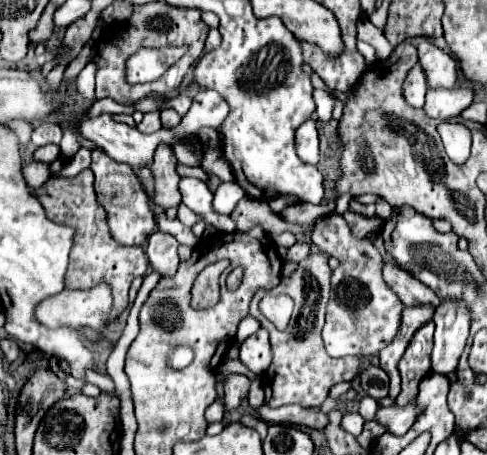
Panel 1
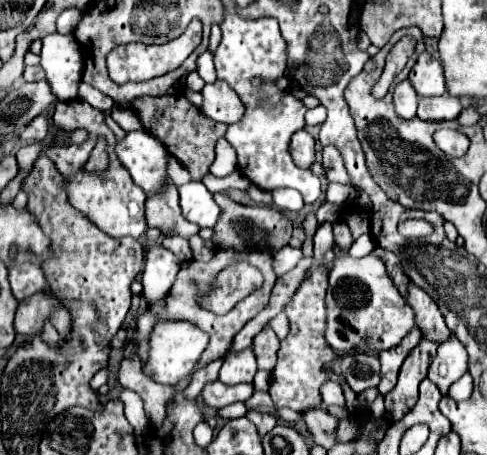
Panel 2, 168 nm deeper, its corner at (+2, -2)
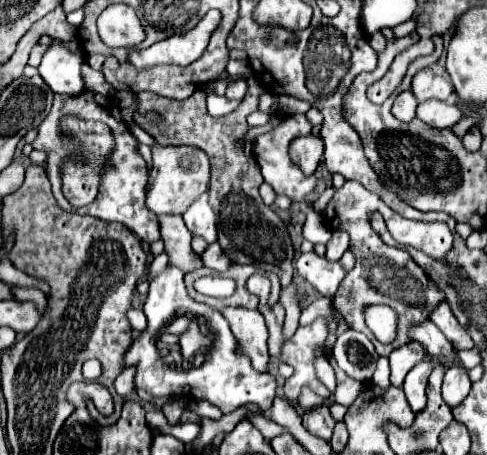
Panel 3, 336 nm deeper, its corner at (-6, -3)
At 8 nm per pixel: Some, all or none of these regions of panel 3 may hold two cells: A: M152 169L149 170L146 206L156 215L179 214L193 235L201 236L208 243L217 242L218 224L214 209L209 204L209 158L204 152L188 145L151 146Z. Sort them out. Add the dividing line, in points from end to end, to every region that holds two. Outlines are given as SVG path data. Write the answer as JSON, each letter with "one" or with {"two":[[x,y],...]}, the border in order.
{"A":{"two":[[207,191],[201,192],[181,215]]}}

